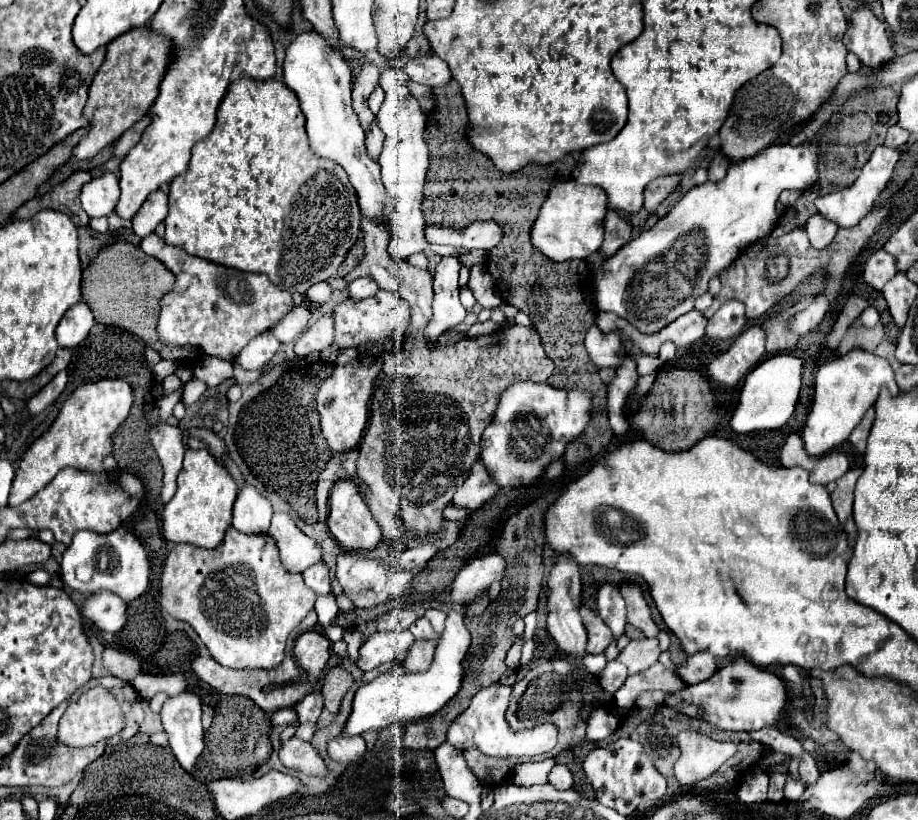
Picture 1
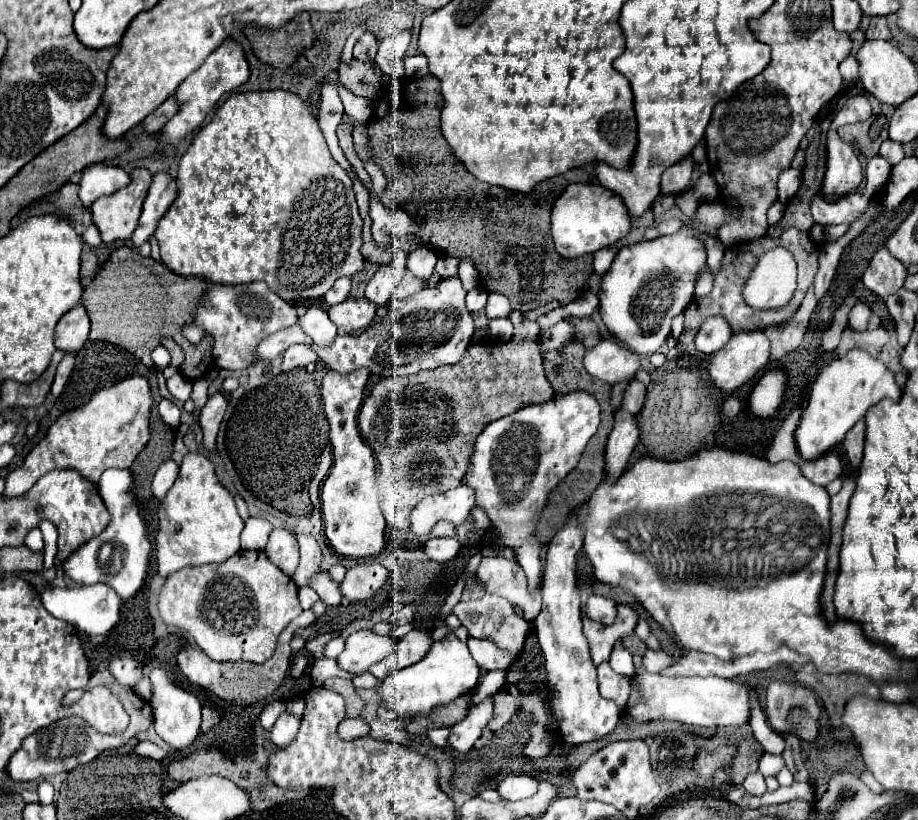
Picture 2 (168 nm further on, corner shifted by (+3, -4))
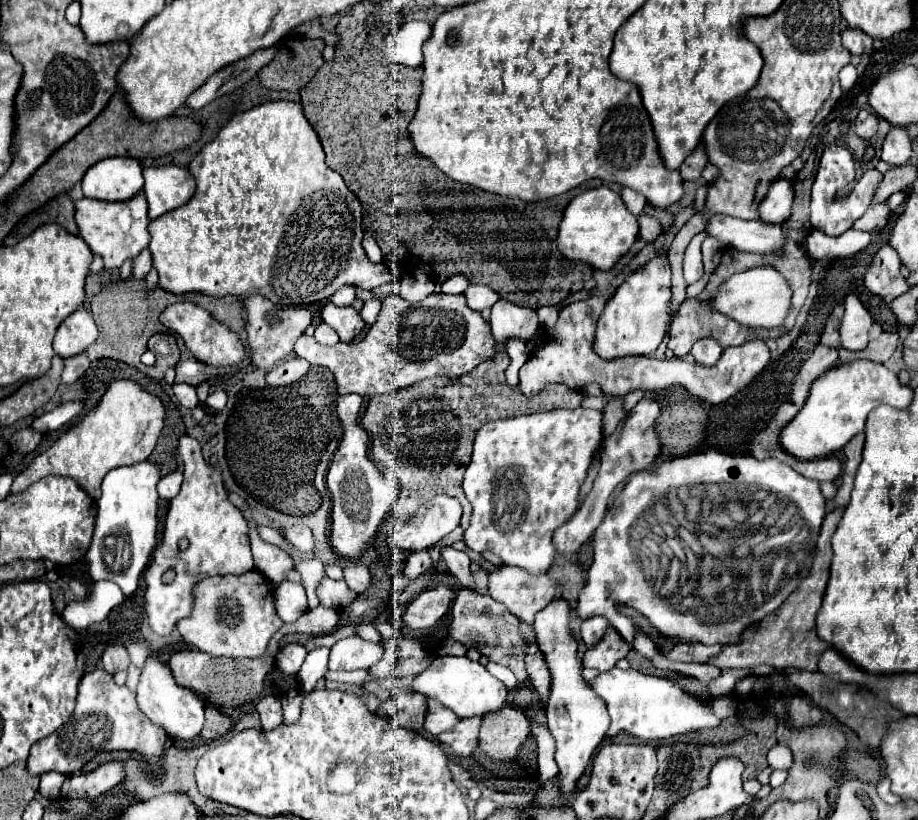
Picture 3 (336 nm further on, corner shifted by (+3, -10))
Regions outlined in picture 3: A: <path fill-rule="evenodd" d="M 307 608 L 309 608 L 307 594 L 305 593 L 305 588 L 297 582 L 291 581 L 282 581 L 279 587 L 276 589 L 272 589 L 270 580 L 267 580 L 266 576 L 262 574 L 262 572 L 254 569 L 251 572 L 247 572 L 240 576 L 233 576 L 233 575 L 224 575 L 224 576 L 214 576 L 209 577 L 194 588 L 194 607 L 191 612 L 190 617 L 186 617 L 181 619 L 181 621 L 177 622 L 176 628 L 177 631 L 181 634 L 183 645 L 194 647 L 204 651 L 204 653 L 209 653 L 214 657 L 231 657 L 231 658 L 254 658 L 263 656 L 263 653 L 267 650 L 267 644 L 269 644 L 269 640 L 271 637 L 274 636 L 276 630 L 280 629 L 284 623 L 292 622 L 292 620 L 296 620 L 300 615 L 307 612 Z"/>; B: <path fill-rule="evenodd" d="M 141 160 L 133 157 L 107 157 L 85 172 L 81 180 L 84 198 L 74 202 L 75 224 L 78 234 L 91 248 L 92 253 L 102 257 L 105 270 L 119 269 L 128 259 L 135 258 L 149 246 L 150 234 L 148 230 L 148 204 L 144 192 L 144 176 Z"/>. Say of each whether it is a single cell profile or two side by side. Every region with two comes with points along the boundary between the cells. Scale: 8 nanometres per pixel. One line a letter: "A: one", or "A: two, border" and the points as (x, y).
A: two, border (274, 589), (274, 608), (284, 622)
B: two, border (141, 192), (139, 191), (125, 201), (114, 202), (84, 197)

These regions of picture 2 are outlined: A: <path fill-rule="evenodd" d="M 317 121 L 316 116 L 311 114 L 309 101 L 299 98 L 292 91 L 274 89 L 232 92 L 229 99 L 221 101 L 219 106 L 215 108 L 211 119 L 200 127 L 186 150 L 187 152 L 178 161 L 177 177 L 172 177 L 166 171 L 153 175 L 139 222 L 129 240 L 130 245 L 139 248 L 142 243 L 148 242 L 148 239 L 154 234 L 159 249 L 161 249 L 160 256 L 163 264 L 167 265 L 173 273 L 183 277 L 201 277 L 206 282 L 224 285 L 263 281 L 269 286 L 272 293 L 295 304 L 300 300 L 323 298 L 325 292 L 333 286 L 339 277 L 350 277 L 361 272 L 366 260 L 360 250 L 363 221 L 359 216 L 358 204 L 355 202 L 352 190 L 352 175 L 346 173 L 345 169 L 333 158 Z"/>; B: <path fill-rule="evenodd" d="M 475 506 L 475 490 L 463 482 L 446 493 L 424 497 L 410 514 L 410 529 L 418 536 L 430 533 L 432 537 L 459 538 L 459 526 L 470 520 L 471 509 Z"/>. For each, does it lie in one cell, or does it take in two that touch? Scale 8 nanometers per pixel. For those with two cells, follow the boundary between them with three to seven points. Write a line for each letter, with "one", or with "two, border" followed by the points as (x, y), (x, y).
A: two, border (176, 178), (176, 196), (157, 222), (154, 234)
B: two, border (458, 527), (453, 522), (441, 519), (430, 532)

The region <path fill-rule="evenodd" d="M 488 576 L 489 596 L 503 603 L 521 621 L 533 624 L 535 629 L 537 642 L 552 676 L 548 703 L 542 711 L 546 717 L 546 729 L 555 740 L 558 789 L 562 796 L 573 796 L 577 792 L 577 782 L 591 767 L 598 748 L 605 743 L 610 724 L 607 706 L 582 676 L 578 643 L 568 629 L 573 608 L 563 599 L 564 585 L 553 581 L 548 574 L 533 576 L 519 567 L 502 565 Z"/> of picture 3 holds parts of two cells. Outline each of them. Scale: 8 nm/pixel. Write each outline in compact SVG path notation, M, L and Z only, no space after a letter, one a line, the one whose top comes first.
M500 566L488 574L488 594L493 600L503 603L508 611L529 625L534 622L541 609L553 601L563 599L564 585L553 581L548 574L530 575L516 566Z
M558 599L541 609L532 623L537 642L552 676L548 703L542 711L546 717L546 729L555 740L554 759L558 768L556 778L562 796L573 796L577 792L577 782L585 770L591 767L598 748L605 743L610 724L607 706L583 679L578 643L568 629L572 611L573 608L568 601Z

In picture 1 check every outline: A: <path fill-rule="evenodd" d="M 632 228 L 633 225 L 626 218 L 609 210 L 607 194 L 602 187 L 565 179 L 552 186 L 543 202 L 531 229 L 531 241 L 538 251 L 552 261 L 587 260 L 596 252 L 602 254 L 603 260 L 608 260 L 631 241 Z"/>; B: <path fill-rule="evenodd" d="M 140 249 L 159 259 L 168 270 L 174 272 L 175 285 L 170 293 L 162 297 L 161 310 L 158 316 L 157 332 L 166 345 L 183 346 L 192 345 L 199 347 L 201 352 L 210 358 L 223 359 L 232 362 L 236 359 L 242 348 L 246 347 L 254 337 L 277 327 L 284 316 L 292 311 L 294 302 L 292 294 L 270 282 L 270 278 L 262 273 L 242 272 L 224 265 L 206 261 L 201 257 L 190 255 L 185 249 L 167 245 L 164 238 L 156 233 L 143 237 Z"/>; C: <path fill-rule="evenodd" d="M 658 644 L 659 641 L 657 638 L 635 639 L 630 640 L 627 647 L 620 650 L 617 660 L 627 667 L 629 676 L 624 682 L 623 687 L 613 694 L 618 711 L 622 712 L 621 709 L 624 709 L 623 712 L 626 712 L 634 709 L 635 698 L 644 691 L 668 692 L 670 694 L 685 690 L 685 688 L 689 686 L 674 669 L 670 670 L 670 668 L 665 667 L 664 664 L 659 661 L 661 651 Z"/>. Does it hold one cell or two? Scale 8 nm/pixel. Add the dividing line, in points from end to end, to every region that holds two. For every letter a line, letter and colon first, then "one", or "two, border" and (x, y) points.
A: two, border (609, 210), (604, 217), (604, 234), (599, 251)
B: one
C: two, border (658, 660), (644, 671), (629, 675)

